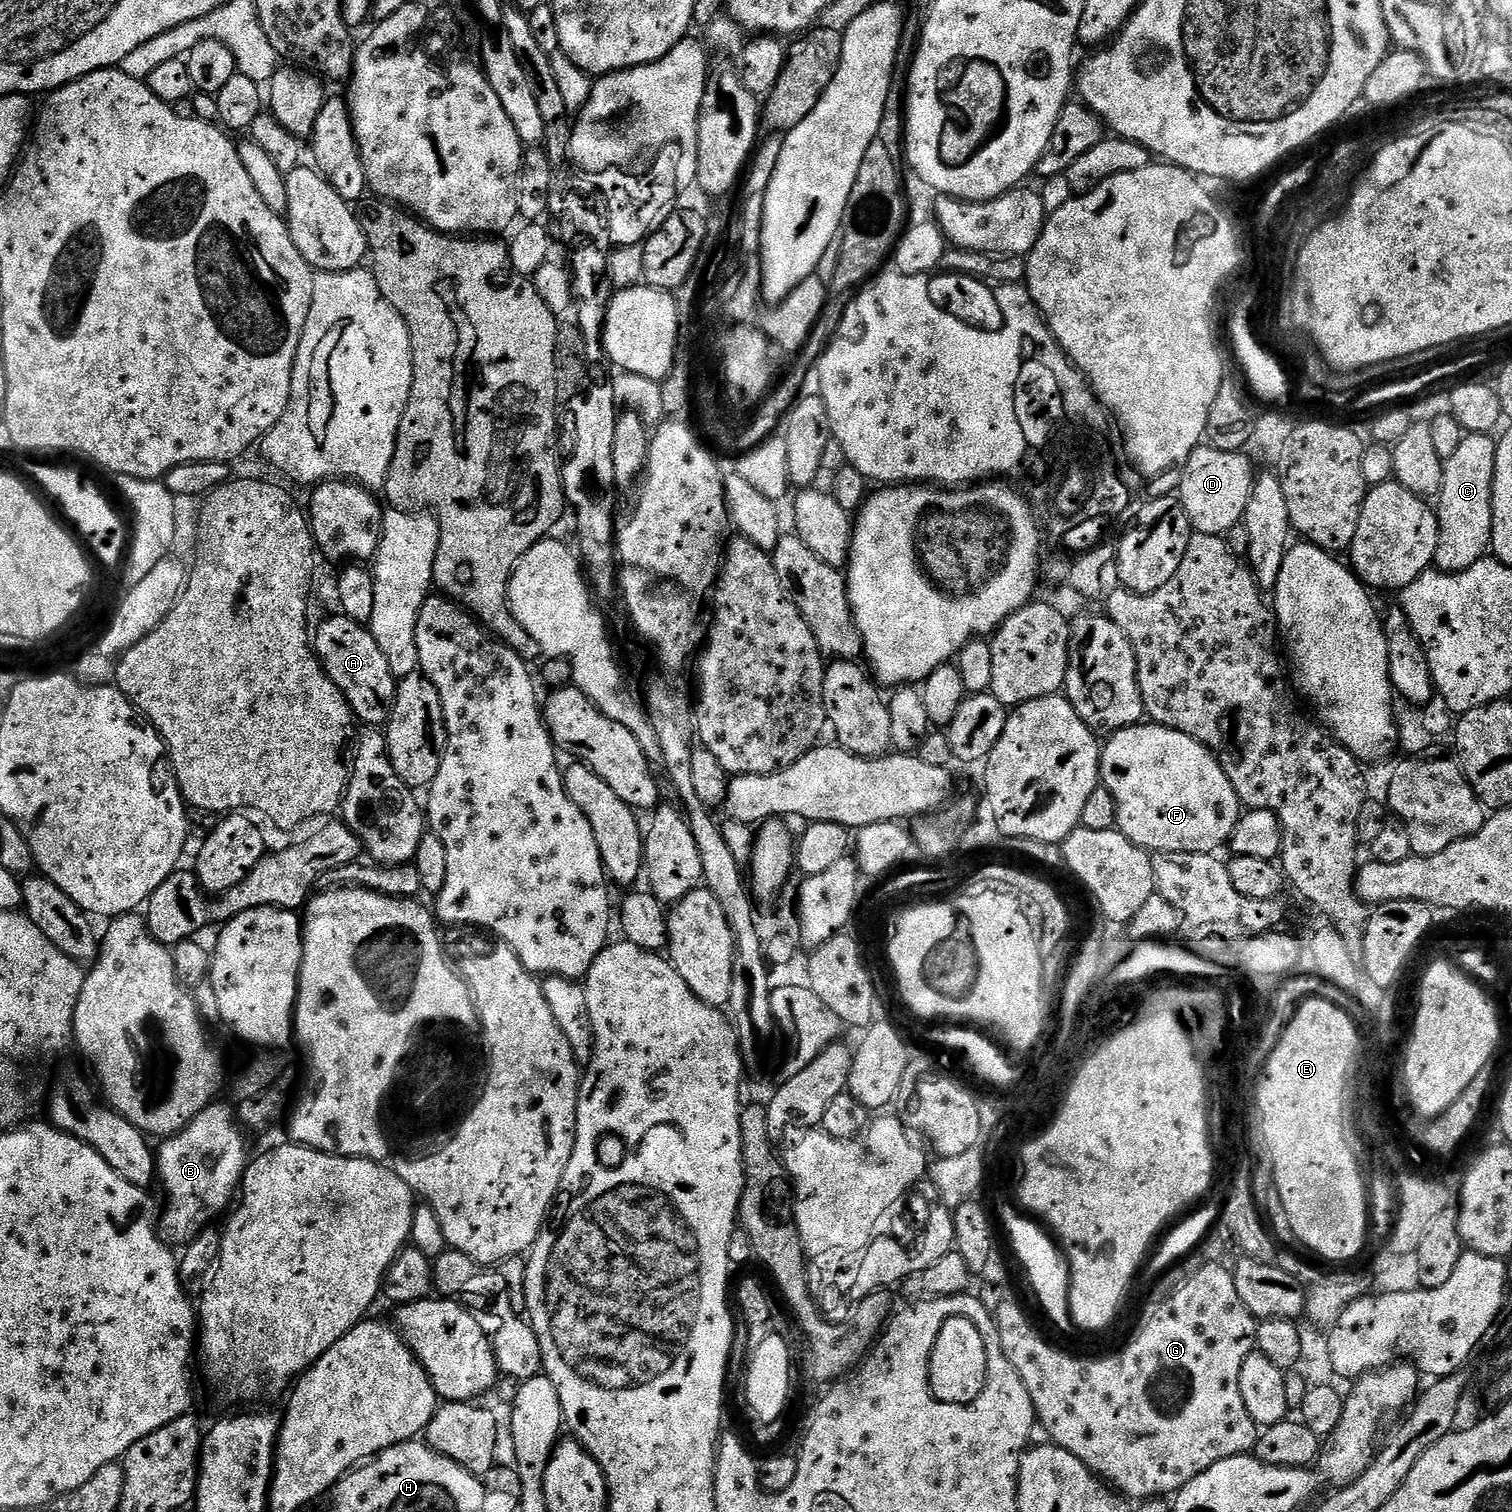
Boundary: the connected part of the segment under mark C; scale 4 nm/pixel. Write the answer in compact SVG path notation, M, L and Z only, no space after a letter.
M1483 432L1466 434L1458 450L1444 461L1442 486L1434 504L1440 541L1434 561L1441 572L1461 572L1485 559L1492 542L1492 483L1497 441Z

